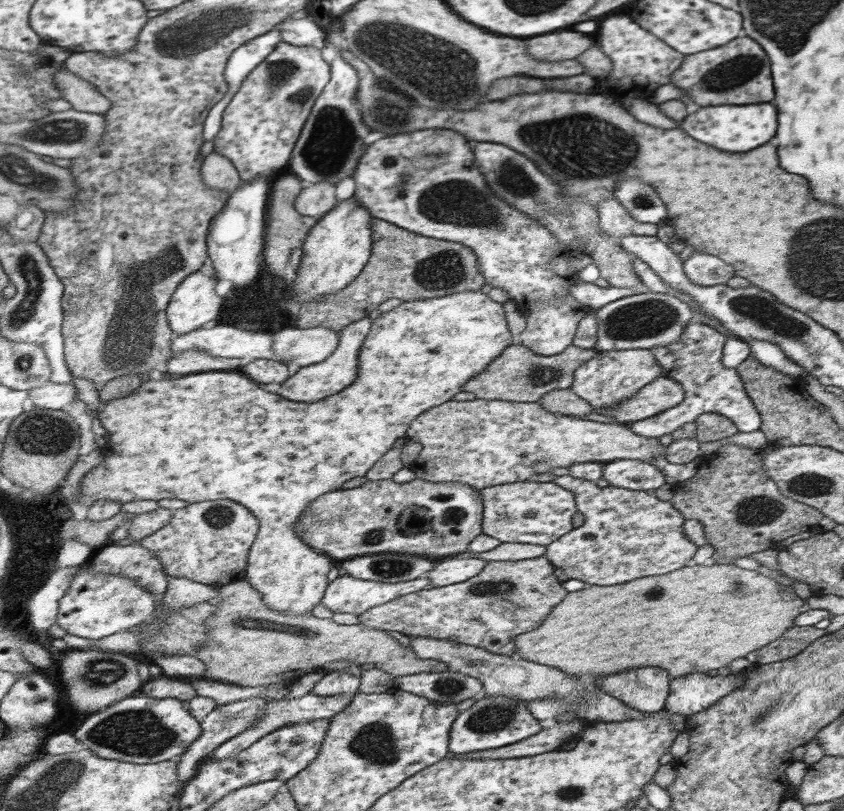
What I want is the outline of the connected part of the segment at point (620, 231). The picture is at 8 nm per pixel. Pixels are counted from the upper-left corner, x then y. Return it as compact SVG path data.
M614 197L603 199L597 204L597 208L599 228L607 236L621 238L623 236L631 236L631 234L633 236L656 235L657 224L633 221L633 218L625 212Z

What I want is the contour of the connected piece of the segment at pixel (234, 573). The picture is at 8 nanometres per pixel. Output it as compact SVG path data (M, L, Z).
M221 499L189 503L175 510L171 522L141 544L152 550L169 575L219 586L245 577L250 551L262 522L243 503Z

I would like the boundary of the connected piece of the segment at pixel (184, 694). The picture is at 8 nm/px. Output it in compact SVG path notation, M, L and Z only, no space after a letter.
M165 674L150 679L145 686L142 686L141 691L145 692L146 697L159 698L159 700L177 698L186 703L198 696L198 691L189 682Z

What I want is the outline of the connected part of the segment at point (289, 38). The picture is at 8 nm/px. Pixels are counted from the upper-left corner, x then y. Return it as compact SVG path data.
M287 18L279 26L277 26L282 34L282 40L295 46L316 46L325 48L328 44L327 31L305 19L290 19Z

